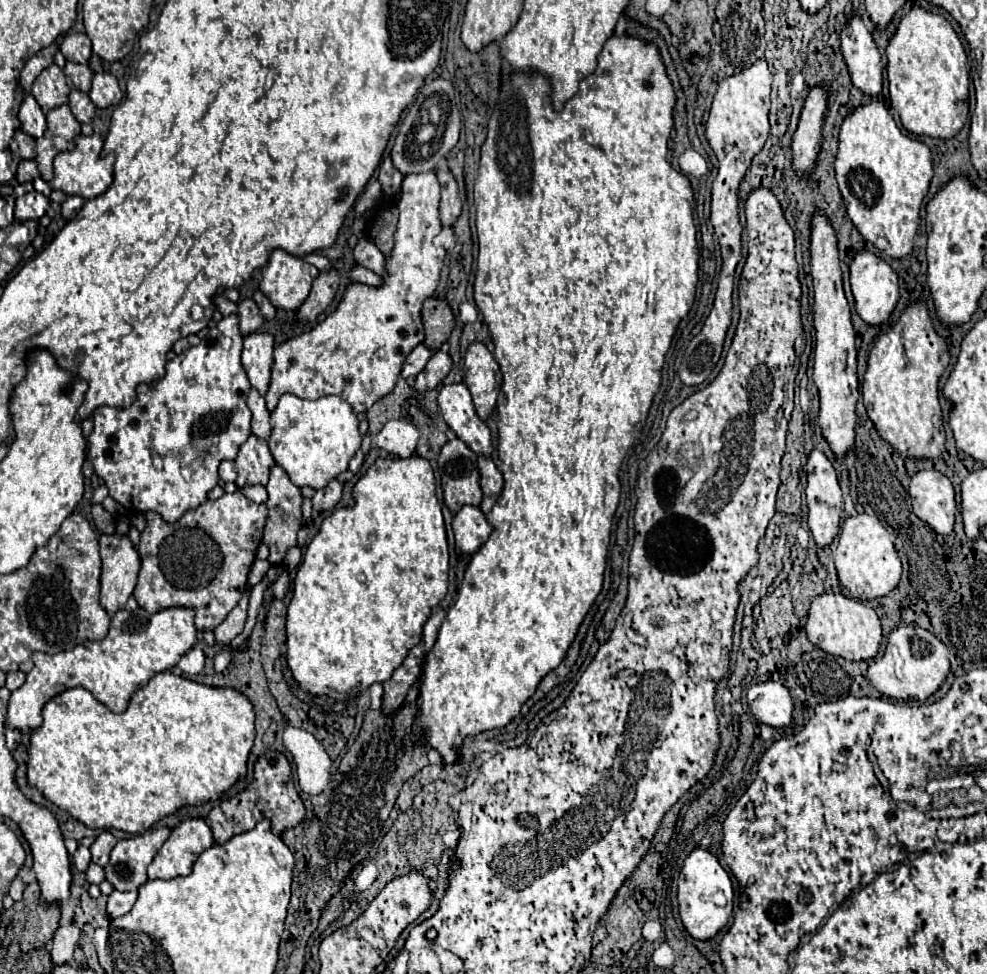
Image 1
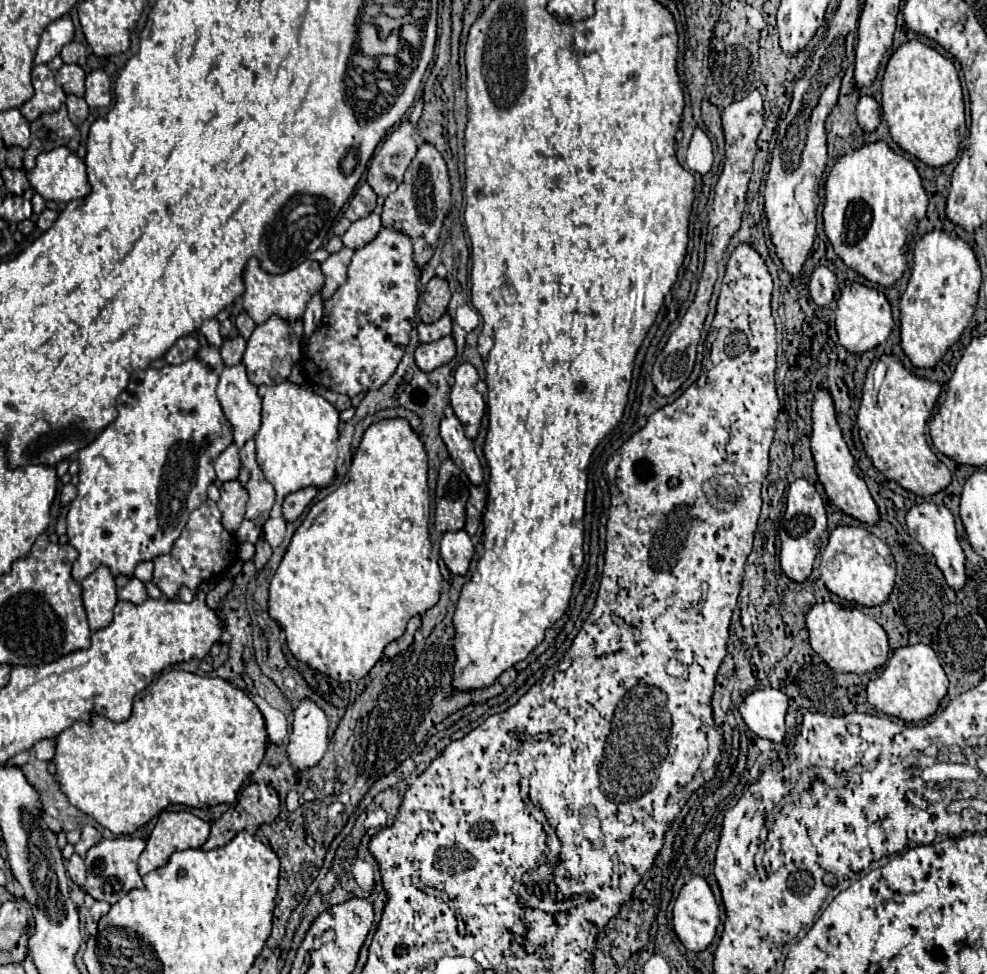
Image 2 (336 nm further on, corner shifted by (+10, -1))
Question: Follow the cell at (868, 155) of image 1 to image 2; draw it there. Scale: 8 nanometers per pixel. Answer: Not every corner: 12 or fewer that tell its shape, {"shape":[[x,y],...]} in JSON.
{"shape":[[885,142],[843,156],[823,228],[879,286],[905,270],[927,210],[915,166]]}

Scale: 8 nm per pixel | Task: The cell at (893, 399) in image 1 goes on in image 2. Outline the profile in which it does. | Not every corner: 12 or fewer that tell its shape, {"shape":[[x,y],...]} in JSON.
{"shape":[[895,356],[877,398],[873,372],[857,412],[883,476],[917,496],[951,484],[927,420],[941,386]]}

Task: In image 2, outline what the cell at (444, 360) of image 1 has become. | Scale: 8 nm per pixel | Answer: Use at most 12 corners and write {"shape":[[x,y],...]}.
{"shape":[[453,336],[419,344],[415,362],[423,372],[455,356]]}

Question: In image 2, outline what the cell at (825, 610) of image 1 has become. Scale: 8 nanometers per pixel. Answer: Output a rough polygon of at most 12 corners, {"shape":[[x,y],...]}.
{"shape":[[833,602],[807,614],[813,650],[835,672],[869,674],[889,640],[871,616]]}

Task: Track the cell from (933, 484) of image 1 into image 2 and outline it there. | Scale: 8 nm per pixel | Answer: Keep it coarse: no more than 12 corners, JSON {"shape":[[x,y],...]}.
{"shape":[[933,502],[907,514],[909,536],[945,582],[963,588],[965,554],[953,514]]}

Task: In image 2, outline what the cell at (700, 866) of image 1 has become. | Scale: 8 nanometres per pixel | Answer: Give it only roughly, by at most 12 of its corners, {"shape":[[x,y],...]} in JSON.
{"shape":[[693,876],[673,906],[673,930],[703,952],[720,924],[717,900]]}

